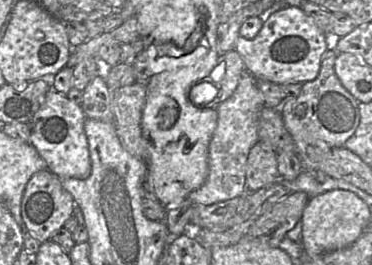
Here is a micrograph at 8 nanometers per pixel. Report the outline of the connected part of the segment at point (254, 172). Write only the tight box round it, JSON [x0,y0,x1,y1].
[246,141,280,192]

